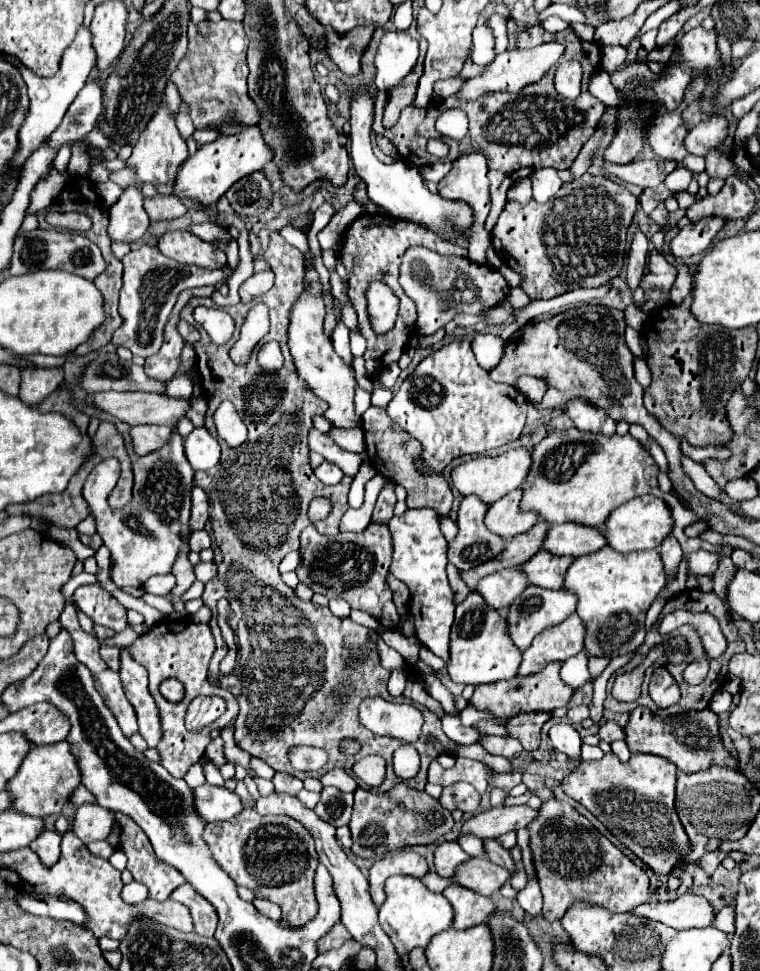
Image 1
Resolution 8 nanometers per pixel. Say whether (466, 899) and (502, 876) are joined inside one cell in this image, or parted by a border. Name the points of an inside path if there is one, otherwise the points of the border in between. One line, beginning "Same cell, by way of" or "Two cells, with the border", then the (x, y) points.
Two cells, with the border (454, 883), (463, 886), (464, 888), (469, 888), (470, 890), (473, 890), (474, 892), (481, 894), (482, 896), (488, 898), (496, 898)

